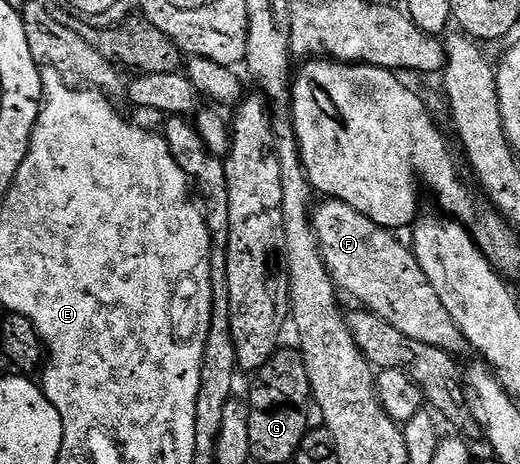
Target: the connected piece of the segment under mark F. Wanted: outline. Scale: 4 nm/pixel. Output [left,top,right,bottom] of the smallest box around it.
[311,200,466,356]

